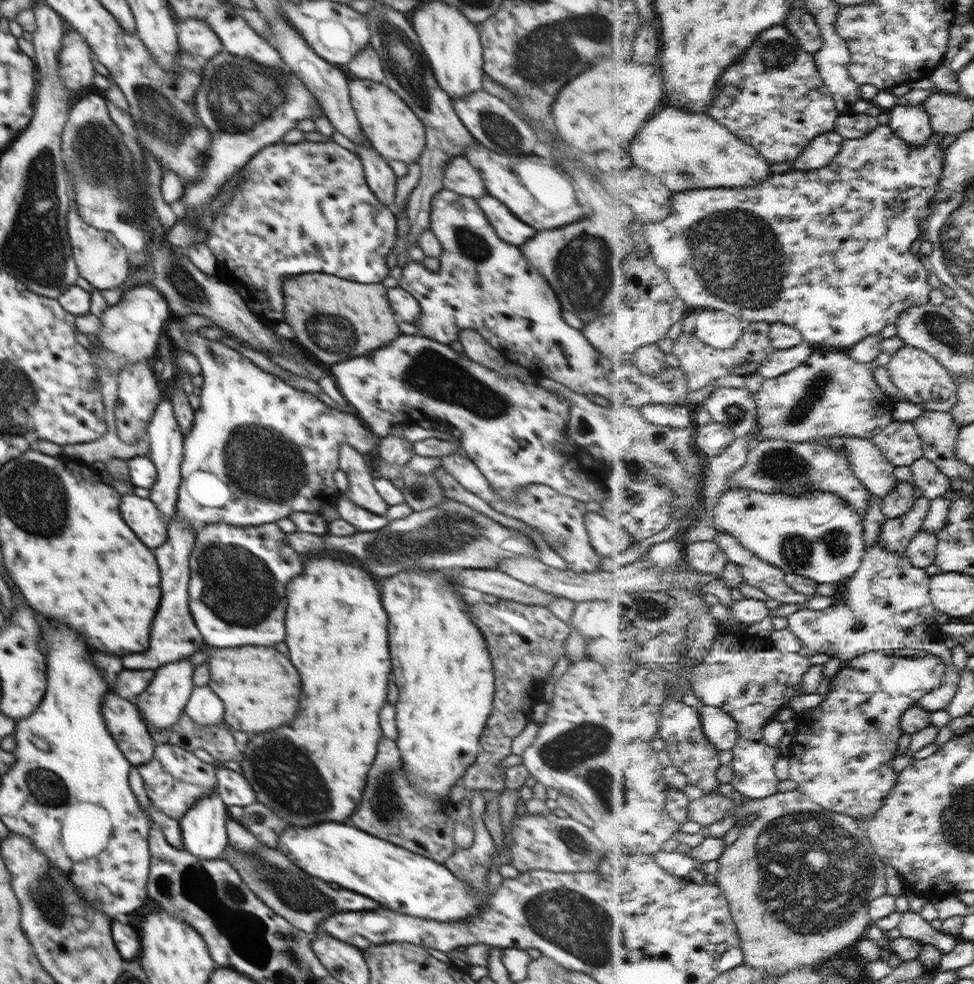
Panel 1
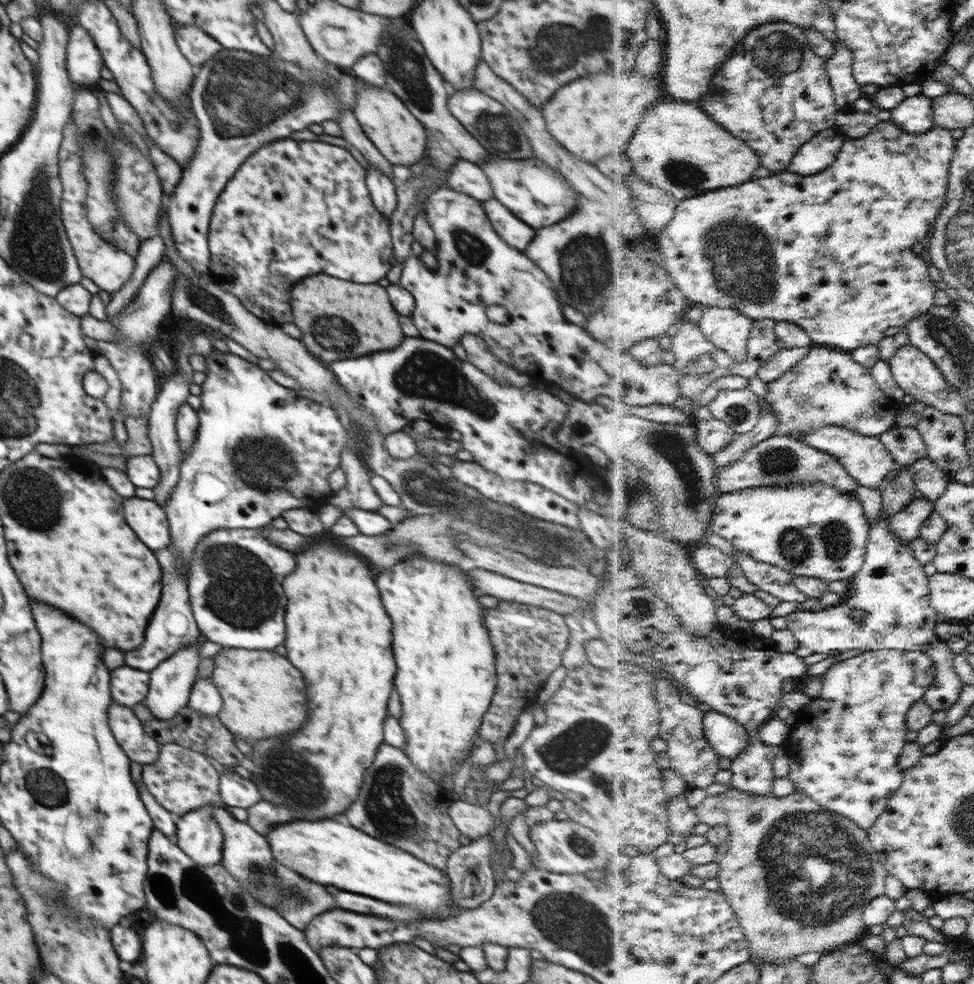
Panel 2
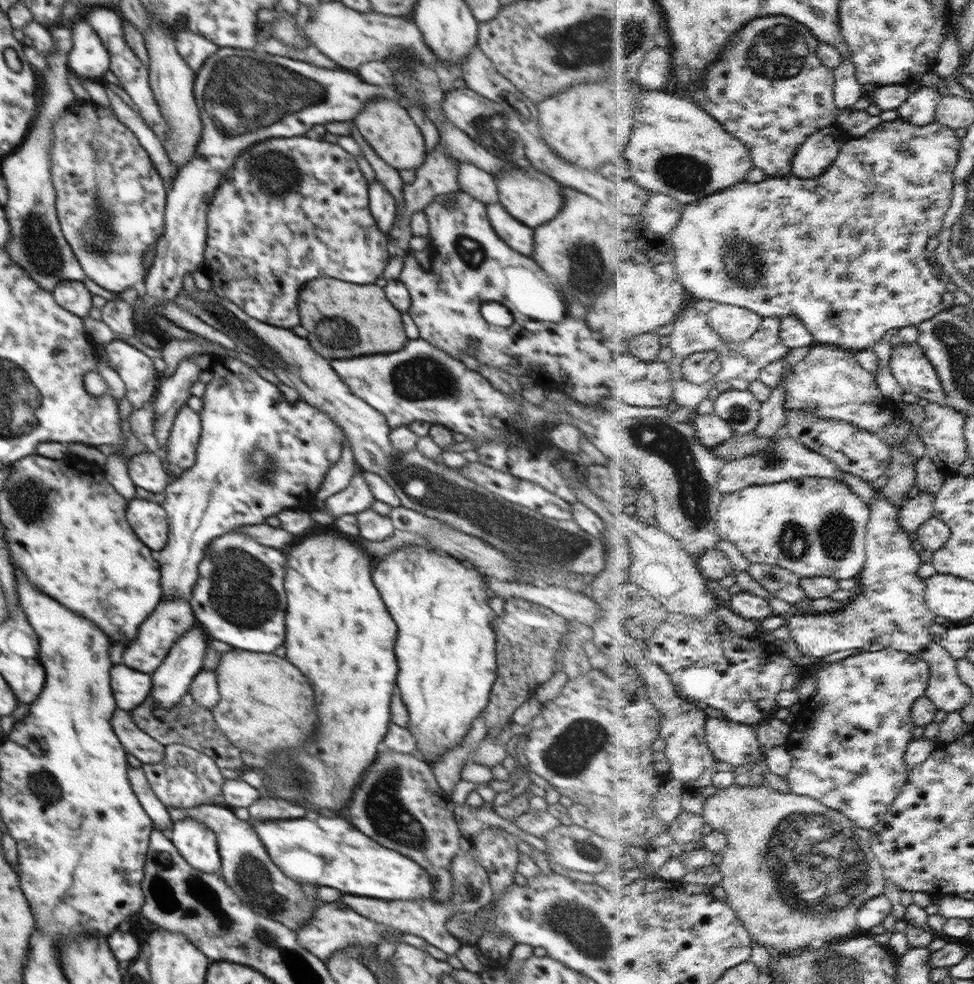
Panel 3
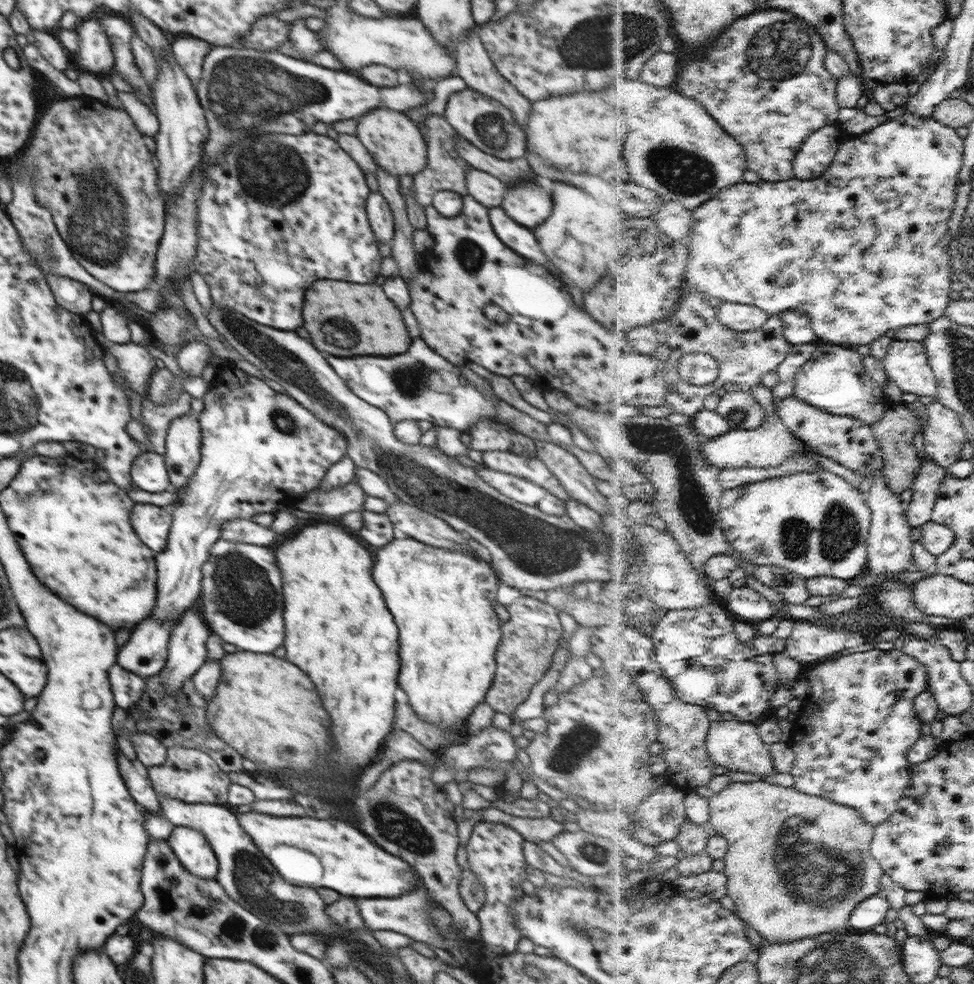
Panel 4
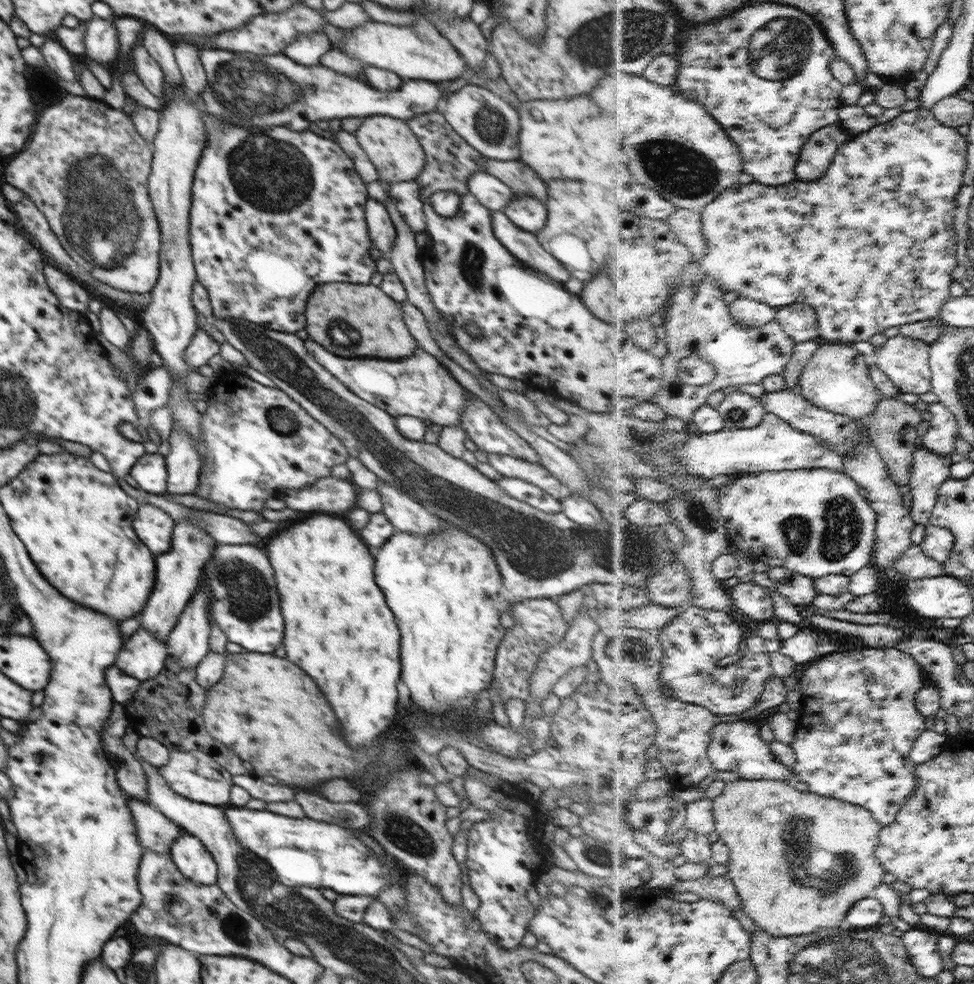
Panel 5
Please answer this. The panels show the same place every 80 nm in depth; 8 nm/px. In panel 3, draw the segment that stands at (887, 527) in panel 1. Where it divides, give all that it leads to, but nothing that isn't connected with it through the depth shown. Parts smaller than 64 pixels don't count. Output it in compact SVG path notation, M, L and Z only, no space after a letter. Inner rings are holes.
M921 489L919 495L909 499L900 513L900 524L908 532L918 531L919 528L935 517L937 495Z

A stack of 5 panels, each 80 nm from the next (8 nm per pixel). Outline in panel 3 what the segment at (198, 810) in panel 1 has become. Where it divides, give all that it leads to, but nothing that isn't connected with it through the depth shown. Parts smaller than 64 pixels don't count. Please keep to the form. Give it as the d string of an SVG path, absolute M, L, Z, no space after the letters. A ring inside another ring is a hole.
M185 818L172 823L168 832L170 842L190 866L207 873L221 870L221 856L216 834L196 819Z

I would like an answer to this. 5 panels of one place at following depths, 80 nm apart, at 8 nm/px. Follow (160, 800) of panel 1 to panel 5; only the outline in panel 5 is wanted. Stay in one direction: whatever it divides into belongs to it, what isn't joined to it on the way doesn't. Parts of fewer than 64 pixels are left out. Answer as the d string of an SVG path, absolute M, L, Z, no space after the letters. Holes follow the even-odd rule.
M199 750L180 752L169 751L169 760L165 766L158 767L160 775L164 777L166 784L180 796L201 802L220 806L230 800L230 791L234 785L232 775L226 771L220 764L214 761L214 758Z

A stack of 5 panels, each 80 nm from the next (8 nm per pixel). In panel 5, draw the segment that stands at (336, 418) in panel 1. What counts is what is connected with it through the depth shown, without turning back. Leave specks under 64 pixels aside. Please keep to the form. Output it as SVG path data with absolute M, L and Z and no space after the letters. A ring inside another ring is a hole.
M234 370L221 373L205 399L207 401L207 410L202 415L201 420L201 433L203 434L203 441L206 447L205 465L200 469L195 495L206 499L208 502L218 504L222 510L262 510L267 506L268 499L278 499L284 493L284 490L292 490L293 488L298 490L309 484L314 484L319 478L331 476L332 467L337 464L344 464L350 457L344 443L335 434L332 434L332 431L329 431L315 418L312 418L293 398L290 398L278 387L264 386L242 372ZM190 521L175 523L171 536L171 549L164 554L155 556L156 586L148 599L146 608L139 616L140 627L156 635L167 647L170 631L176 626L180 614L192 600L199 588L201 574L205 563L211 559L213 548L217 542L206 530Z

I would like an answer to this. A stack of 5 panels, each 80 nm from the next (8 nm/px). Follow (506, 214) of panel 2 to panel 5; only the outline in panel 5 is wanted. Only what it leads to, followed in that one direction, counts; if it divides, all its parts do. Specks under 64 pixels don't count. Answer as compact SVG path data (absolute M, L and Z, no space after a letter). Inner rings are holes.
M493 211L492 227L497 240L516 260L540 271L556 282L573 287L572 277L563 263L544 250L535 234L515 226L503 211Z

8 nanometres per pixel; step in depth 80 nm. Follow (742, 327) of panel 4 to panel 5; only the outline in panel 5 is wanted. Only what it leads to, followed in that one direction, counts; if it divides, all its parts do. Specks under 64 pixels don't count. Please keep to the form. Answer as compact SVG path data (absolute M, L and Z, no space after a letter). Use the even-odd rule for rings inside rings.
M750 298L735 300L731 305L733 317L744 326L766 328L777 318L778 308Z

